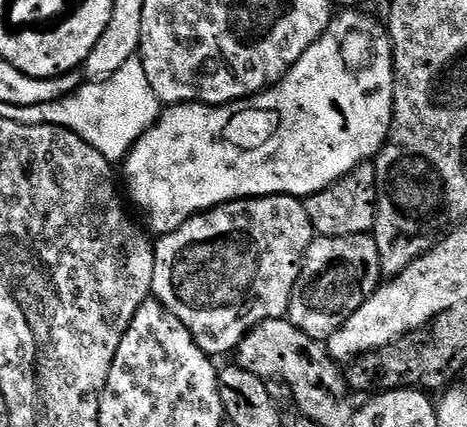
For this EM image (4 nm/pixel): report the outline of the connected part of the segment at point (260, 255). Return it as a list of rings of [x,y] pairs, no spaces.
[[[262,195],[260,199],[235,199],[231,203],[222,203],[223,211],[202,211],[200,215],[194,215],[186,219],[175,231],[167,235],[159,235],[155,243],[155,264],[153,265],[153,285],[151,290],[154,298],[163,304],[169,313],[173,313],[189,329],[189,333],[197,341],[201,350],[212,357],[223,355],[226,351],[234,352],[239,346],[241,333],[246,333],[259,322],[268,318],[269,313],[279,303],[279,311],[286,313],[291,304],[293,285],[297,285],[299,265],[302,263],[305,253],[309,249],[311,240],[316,238],[315,230],[311,227],[309,213],[302,198],[293,195]]]

